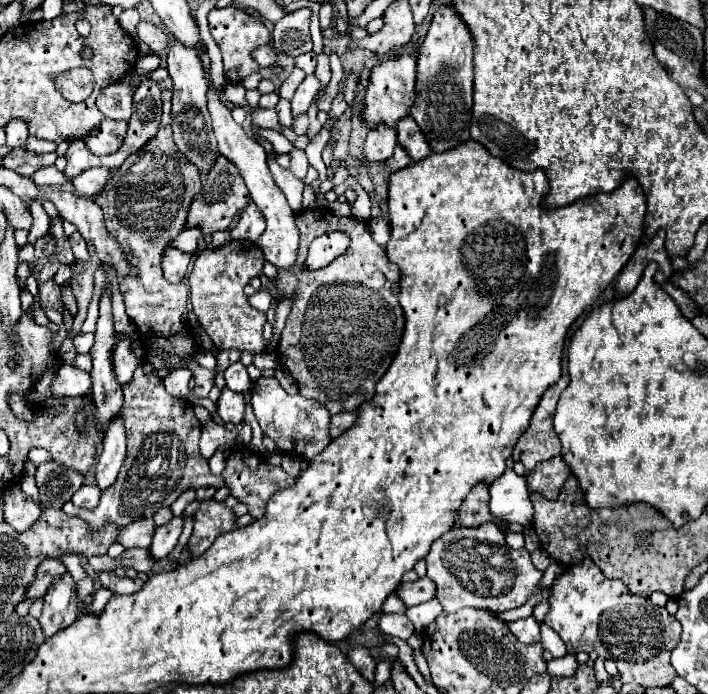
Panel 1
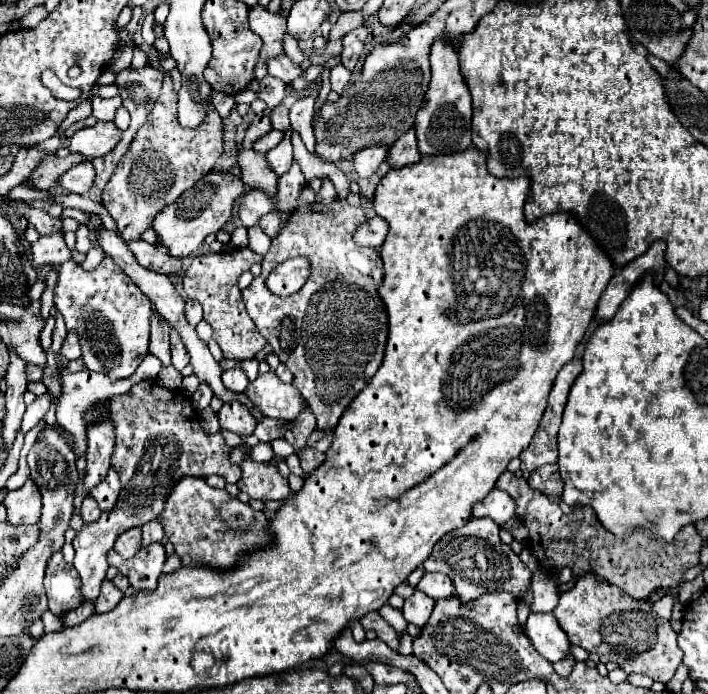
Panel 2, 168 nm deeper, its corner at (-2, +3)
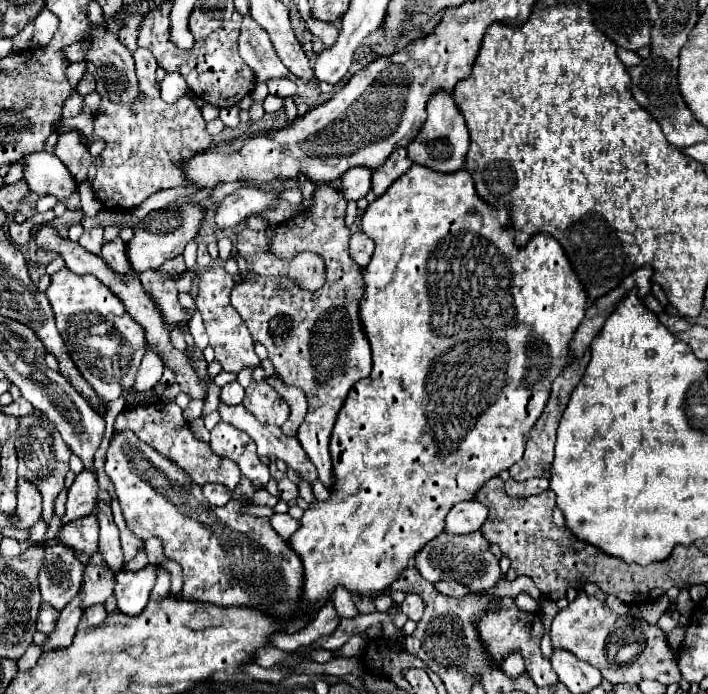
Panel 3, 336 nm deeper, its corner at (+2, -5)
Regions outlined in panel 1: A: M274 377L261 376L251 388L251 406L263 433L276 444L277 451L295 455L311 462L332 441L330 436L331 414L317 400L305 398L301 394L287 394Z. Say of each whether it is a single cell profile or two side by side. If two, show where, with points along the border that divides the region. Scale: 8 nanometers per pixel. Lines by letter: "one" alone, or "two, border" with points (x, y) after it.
A: one

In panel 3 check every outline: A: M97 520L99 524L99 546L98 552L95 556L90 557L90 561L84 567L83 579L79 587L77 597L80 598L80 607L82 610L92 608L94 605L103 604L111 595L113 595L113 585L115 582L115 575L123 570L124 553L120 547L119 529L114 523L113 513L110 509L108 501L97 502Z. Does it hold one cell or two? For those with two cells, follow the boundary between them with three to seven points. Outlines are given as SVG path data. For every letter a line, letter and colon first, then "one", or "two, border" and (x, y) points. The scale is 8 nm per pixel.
A: two, border (99, 551), (100, 560), (114, 576)

